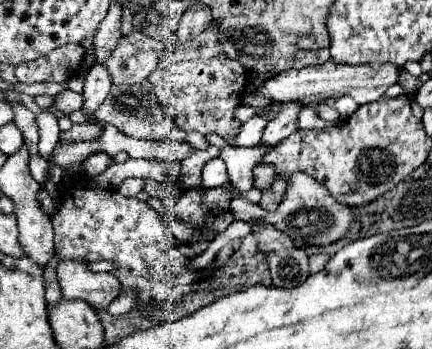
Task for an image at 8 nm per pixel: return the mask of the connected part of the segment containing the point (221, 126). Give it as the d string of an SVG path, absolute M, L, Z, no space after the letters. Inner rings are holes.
M211 24L197 38L185 44L179 42L175 46L169 46L163 52L157 68L143 82L149 82L153 92L155 90L157 100L159 98L159 106L165 114L165 120L171 122L169 124L171 128L179 128L185 137L190 132L201 132L201 134L215 132L227 142L231 142L241 130L241 124L233 118L233 112L240 105L240 98L246 88L247 71L240 62L235 62L223 54L221 42L217 40L217 32L219 26ZM227 74L237 74L237 76L233 78Z

